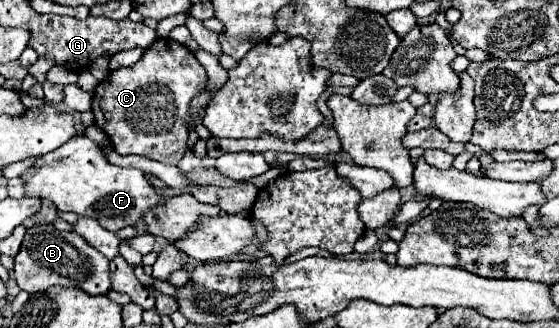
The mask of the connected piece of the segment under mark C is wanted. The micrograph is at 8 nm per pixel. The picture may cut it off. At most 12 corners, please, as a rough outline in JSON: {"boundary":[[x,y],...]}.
{"boundary":[[155,40],[93,96],[115,152],[177,164],[207,72]]}

